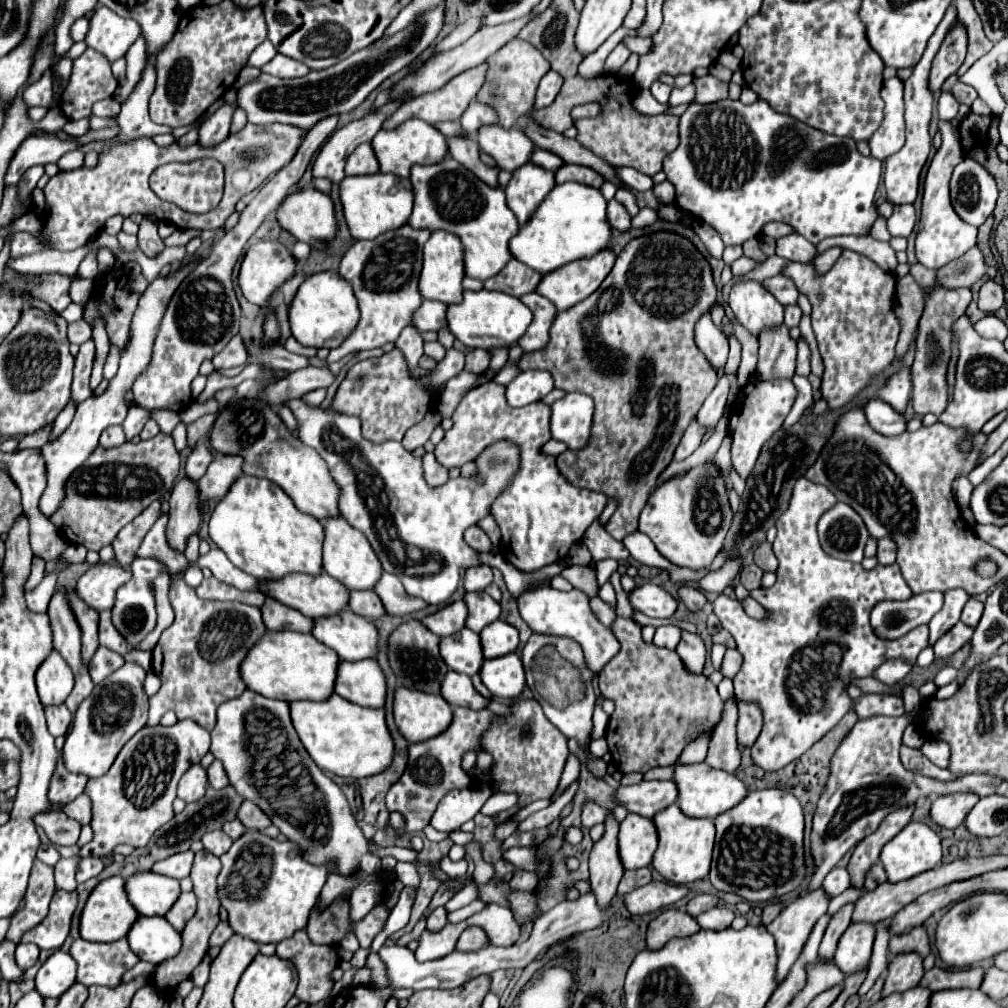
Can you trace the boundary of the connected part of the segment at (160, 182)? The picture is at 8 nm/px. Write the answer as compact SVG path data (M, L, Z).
M200 159L192 163L168 163L158 167L150 177L152 191L170 203L176 203L184 211L204 213L214 209L224 193L224 169L216 159Z

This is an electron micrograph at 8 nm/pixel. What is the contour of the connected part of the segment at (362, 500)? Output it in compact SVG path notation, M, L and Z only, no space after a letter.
M288 401L286 403L292 413L296 415L300 423L298 439L316 449L318 455L328 463L332 477L338 481L342 495L340 495L340 513L342 517L358 531L366 535L370 545L374 547L378 559L382 561L384 571L396 575L404 589L412 597L420 597L432 605L446 603L460 585L462 571L470 567L480 567L480 553L466 545L464 531L470 525L476 525L480 519L484 519L490 513L492 503L506 491L506 487L514 481L516 473L520 471L520 447L510 439L500 439L494 445L486 447L476 459L476 473L472 477L458 477L448 479L440 487L430 487L424 479L424 467L422 457L412 455L402 447L402 443L388 441L380 445L372 445L370 441L364 441L360 435L360 419L332 413L330 409L318 409L310 407L304 401Z

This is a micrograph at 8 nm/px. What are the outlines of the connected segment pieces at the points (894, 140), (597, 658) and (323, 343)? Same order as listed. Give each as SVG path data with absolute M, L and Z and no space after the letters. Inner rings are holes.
M898 77L884 81L880 97L884 101L884 119L870 137L872 157L886 159L904 145L904 101L902 81Z
M540 587L528 593L522 593L518 597L518 609L522 619L530 625L532 631L538 633L552 633L552 635L568 635L572 639L576 639L586 655L586 663L588 667L598 673L618 651L620 651L620 643L614 637L614 633L610 629L606 629L590 611L588 605L588 595L584 595L578 589L572 589L570 593L562 593L556 591L552 587Z
M322 271L316 275L310 275L298 289L292 305L290 305L290 327L292 335L302 343L310 347L326 347L334 349L340 347L342 341L356 329L360 319L358 301L352 291L352 285L348 279L344 279L336 271Z

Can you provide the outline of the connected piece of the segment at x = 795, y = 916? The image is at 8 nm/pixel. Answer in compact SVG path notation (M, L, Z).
M812 891L808 897L794 899L766 929L776 939L778 949L778 981L792 967L792 961L800 955L812 925L826 913L830 899L822 891Z

